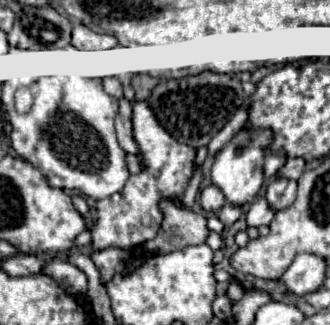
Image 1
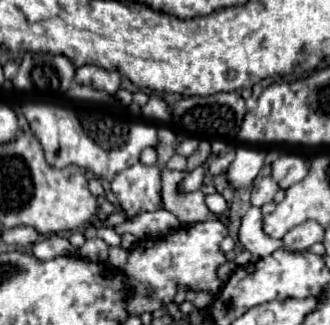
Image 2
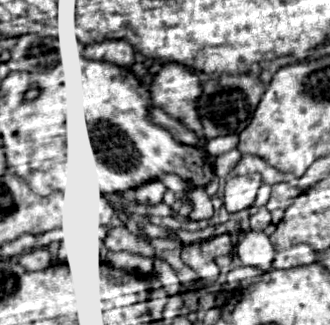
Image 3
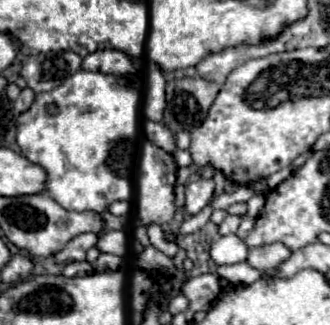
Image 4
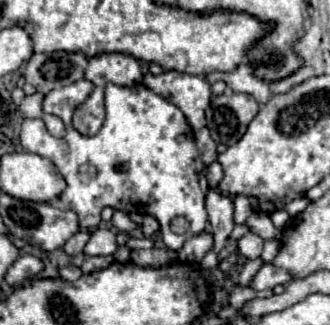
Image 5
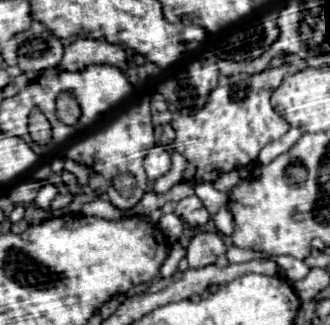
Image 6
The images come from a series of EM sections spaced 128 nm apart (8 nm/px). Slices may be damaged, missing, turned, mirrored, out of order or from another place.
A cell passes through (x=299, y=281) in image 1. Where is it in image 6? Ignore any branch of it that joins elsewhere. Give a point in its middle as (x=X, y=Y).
(x=205, y=249)

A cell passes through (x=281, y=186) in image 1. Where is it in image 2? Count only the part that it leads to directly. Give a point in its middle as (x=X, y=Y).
(x=287, y=170)

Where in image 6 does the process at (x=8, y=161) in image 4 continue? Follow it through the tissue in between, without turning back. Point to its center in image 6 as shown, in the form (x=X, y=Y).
(x=9, y=160)

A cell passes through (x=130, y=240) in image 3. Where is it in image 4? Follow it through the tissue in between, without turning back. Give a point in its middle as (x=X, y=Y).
(x=112, y=242)

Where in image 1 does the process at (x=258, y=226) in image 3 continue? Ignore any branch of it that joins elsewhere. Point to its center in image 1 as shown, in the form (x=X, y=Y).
(x=260, y=213)

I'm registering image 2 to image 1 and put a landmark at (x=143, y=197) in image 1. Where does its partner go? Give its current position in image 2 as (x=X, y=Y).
(x=157, y=174)

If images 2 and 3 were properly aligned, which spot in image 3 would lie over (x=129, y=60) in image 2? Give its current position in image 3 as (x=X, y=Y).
(x=143, y=36)

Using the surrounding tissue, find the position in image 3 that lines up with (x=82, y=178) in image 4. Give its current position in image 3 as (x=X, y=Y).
(x=55, y=167)

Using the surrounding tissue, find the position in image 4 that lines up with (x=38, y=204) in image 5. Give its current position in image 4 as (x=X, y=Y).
(x=38, y=205)

